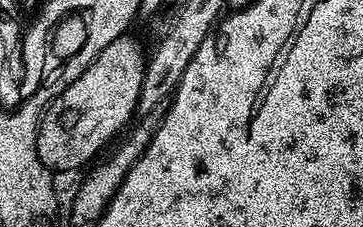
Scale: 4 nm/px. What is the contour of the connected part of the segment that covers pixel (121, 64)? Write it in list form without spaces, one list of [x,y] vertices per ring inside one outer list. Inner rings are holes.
[[[128,33],[117,37],[44,110],[35,144],[41,162],[52,172],[75,171],[83,167],[131,118],[136,118],[136,107],[146,73],[148,56],[143,47]]]

